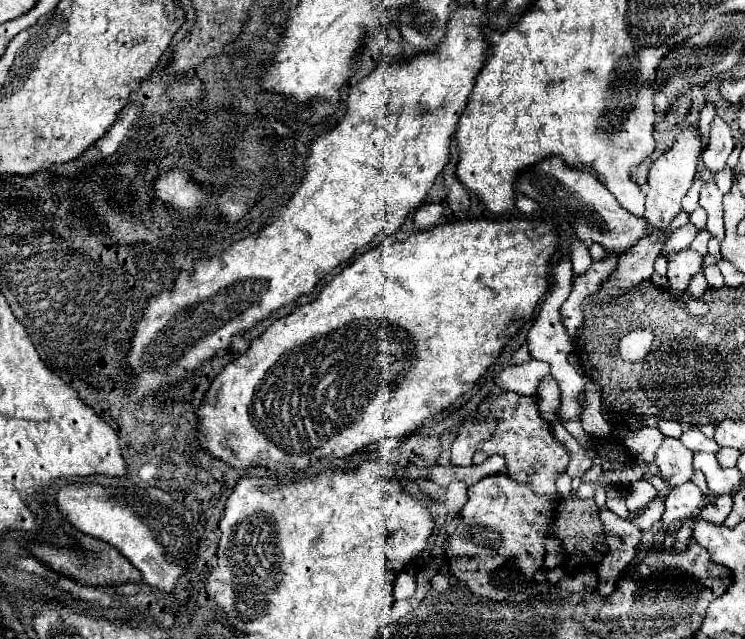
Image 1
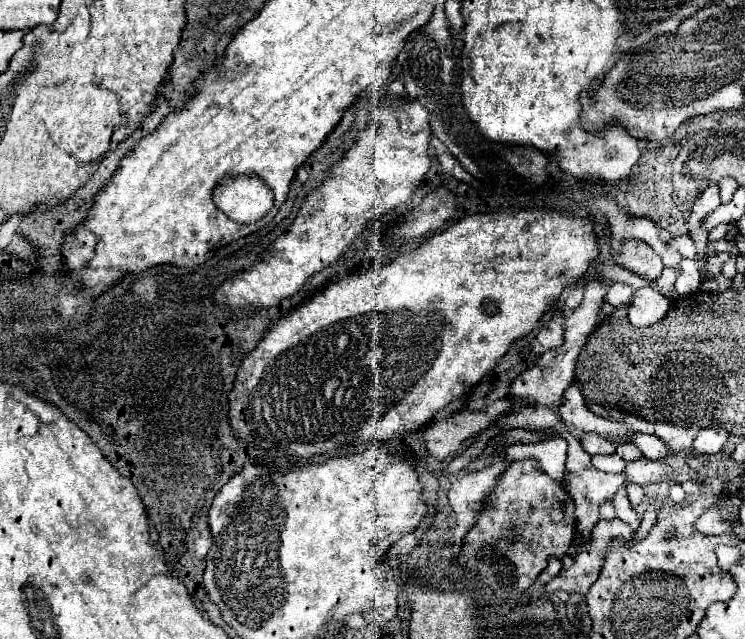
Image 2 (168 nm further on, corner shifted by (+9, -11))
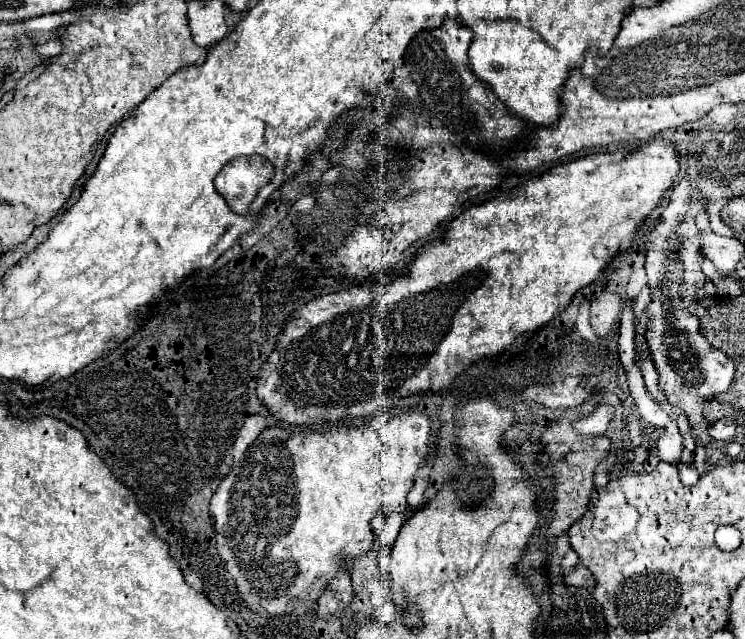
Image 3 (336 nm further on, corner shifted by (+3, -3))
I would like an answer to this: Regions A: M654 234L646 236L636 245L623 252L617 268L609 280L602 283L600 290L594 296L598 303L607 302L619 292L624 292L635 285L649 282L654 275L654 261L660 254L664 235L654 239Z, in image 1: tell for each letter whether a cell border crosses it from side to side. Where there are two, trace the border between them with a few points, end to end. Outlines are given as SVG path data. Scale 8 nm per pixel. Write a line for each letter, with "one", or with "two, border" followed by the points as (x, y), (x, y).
A: one

